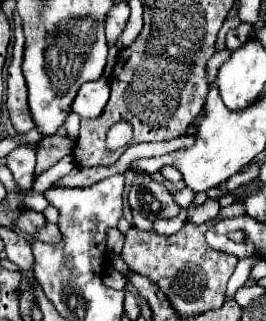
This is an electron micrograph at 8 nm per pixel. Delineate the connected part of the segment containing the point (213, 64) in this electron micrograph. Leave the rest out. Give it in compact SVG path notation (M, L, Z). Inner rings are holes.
M222 50L222 52L218 52L218 54L214 54L214 56L210 58L206 66L209 82L214 80L218 68L228 59L228 54L230 54L230 50Z

